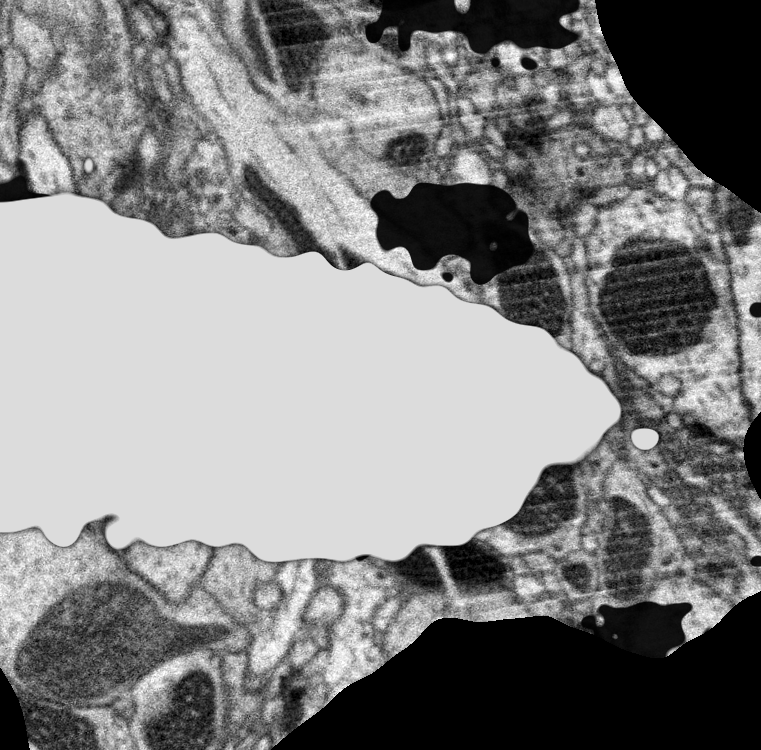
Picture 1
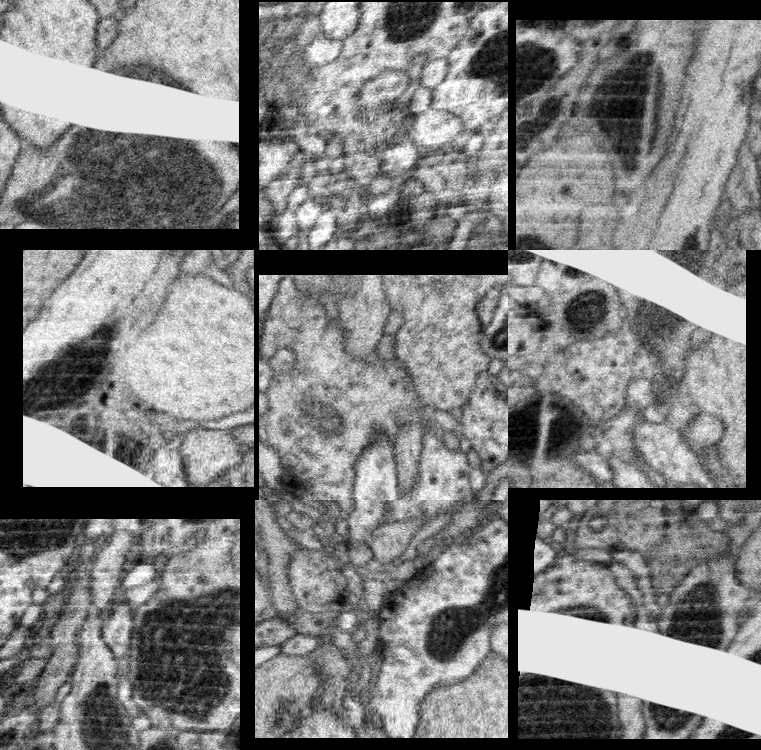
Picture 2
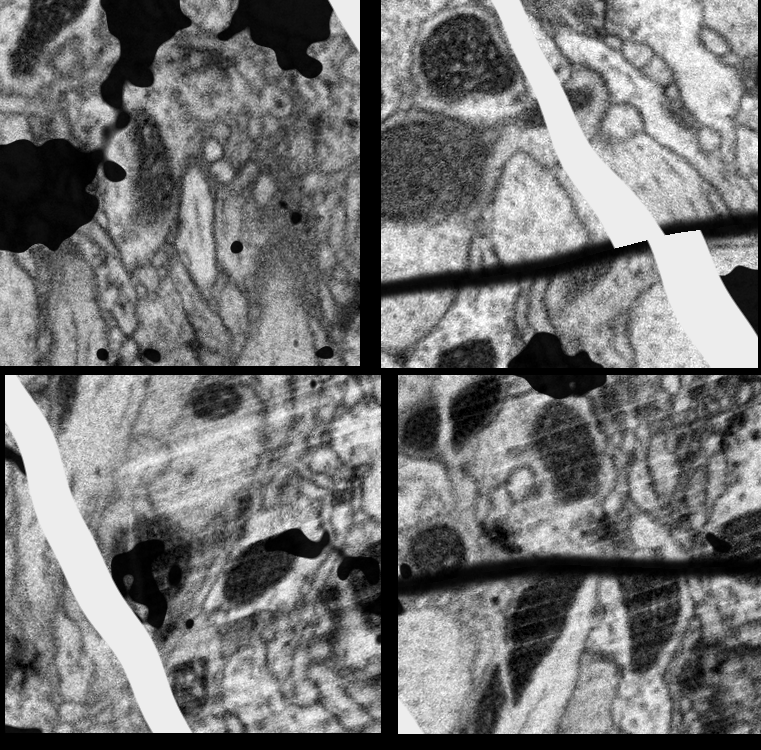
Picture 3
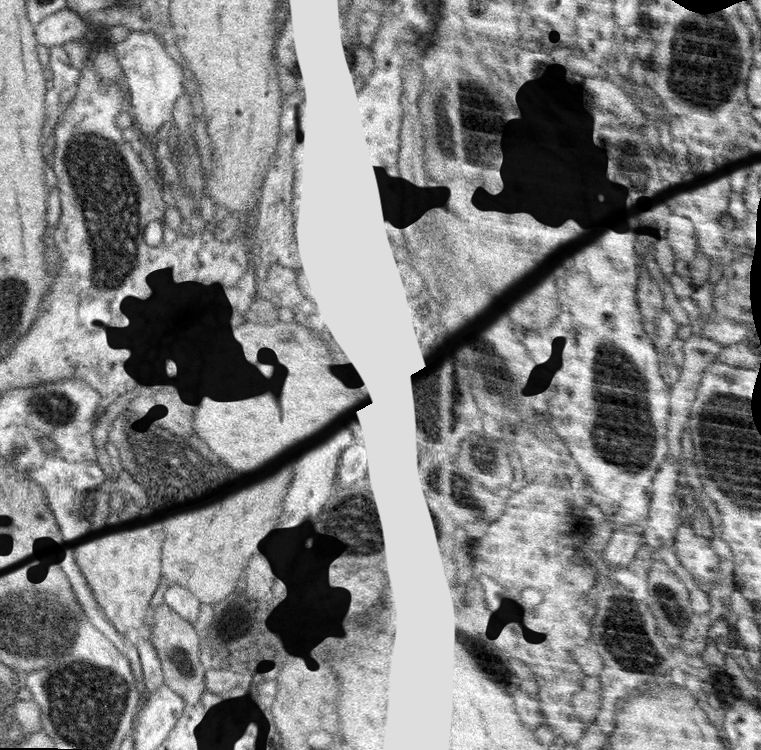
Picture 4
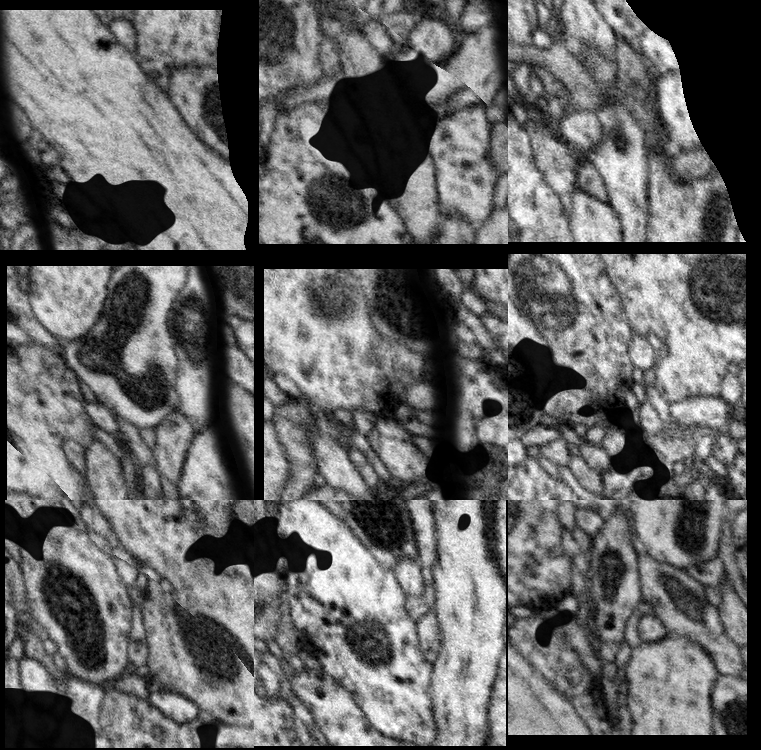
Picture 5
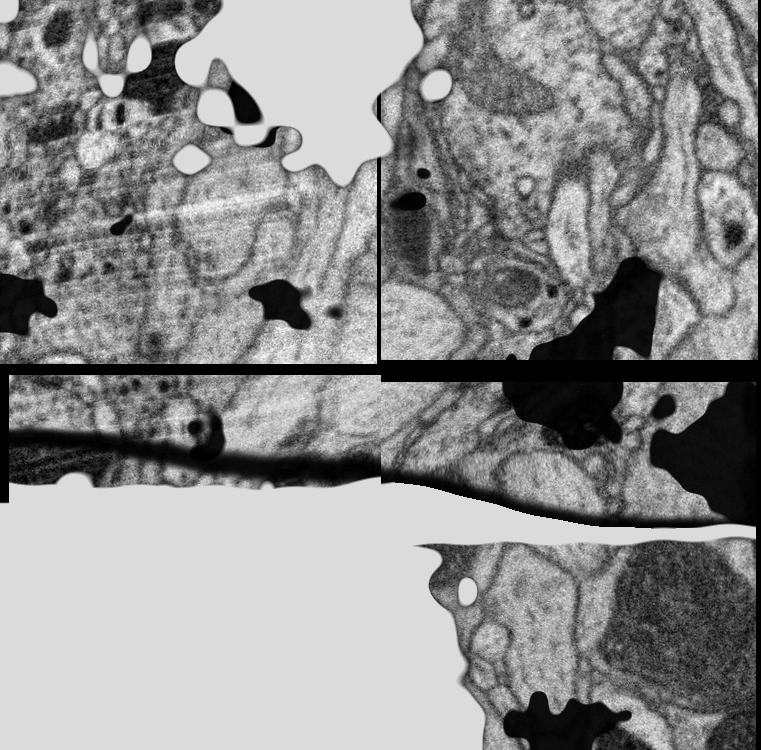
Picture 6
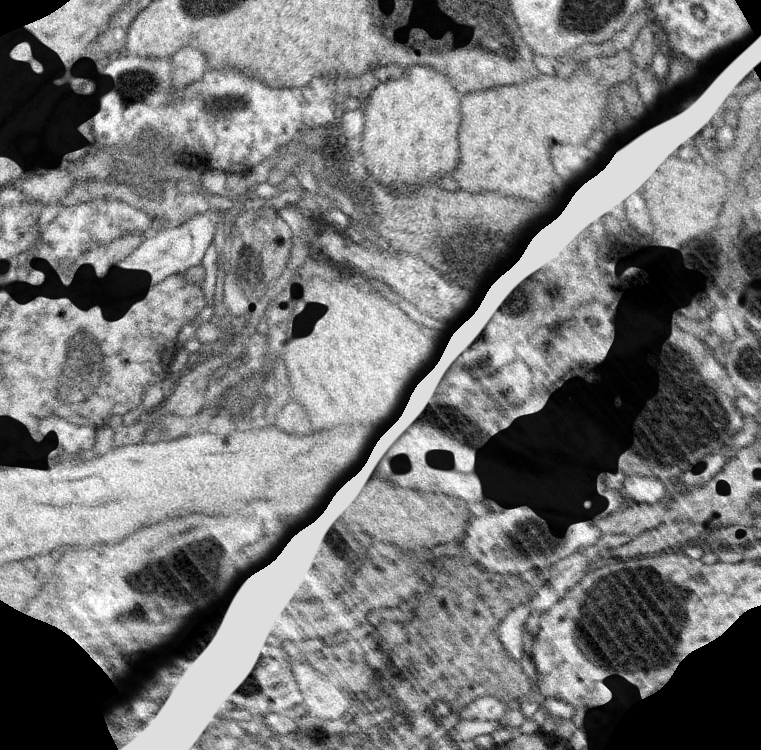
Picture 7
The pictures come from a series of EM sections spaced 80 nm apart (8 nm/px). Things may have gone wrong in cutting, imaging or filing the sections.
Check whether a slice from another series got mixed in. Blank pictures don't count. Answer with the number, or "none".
5

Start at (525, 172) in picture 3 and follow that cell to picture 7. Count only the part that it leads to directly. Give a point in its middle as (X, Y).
(410, 134)

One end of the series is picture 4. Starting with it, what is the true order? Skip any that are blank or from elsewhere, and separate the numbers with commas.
4, 3, 1, 2, 7, 6

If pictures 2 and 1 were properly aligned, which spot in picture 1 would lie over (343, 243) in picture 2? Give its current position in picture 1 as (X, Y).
(586, 113)

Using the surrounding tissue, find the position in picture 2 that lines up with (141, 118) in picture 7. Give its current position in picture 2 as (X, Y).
(489, 561)

